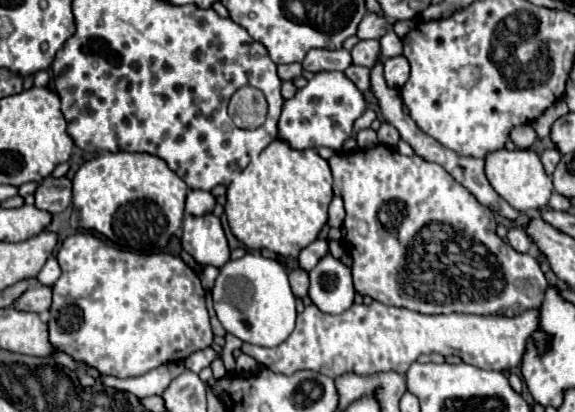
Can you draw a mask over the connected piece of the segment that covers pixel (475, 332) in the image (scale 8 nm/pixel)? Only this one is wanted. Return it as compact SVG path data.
M372 302L369 305L352 304L342 314L326 314L326 312L318 310L318 306L310 304L304 308L302 314L298 314L294 332L280 346L262 348L262 346L254 346L254 344L242 344L242 352L256 358L268 370L286 374L286 376L290 376L298 370L314 370L314 372L326 374L330 378L338 378L348 372L354 372L358 376L370 376L370 374L390 372L390 370L394 370L398 374L406 374L410 364L416 362L416 358L420 354L430 354L430 352L438 352L442 356L456 354L466 364L478 366L482 370L512 370L522 364L528 338L532 338L536 342L538 352L544 352L550 344L550 336L540 330L540 308L524 310L522 314L510 318L510 316L478 316L478 314L426 316L426 314L412 312L406 308L384 306L382 302Z

